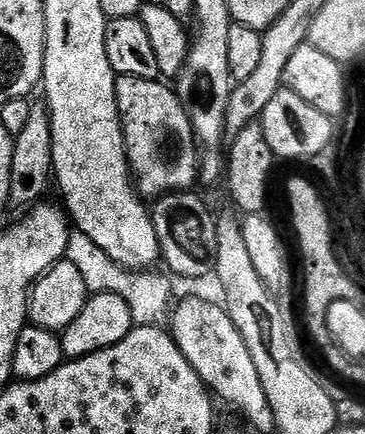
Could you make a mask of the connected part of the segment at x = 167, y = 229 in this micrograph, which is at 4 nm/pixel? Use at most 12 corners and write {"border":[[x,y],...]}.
{"border":[[173,191],[155,224],[170,274],[210,276],[219,236],[193,191]]}

